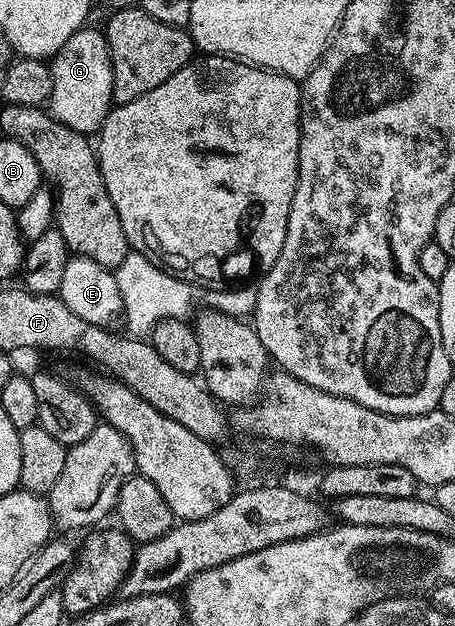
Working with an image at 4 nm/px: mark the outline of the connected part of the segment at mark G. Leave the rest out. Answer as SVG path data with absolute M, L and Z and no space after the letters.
M83 28L68 36L64 48L55 52L48 62L52 76L48 113L60 124L87 136L101 131L114 102L114 81L106 35L101 29L90 29Z

